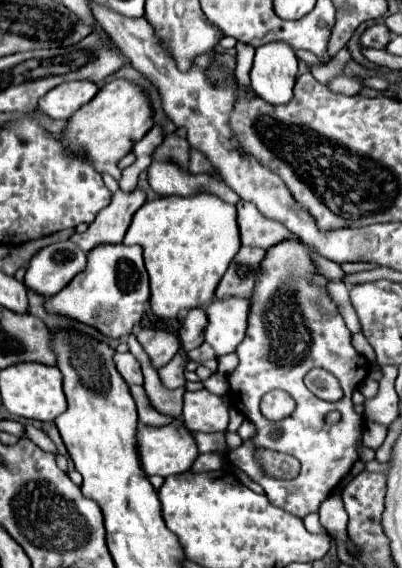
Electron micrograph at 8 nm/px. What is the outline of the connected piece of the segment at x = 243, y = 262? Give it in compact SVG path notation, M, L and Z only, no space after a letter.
M242 246L238 254L232 258L226 274L222 276L214 298L226 298L226 296L238 296L238 298L250 298L258 274L258 266L262 262L262 256L266 250L262 248L250 248Z

